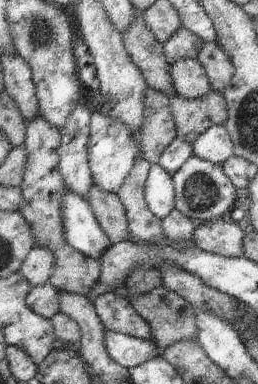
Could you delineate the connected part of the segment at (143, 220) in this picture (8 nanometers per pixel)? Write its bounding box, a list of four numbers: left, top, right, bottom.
[116,160,167,245]

